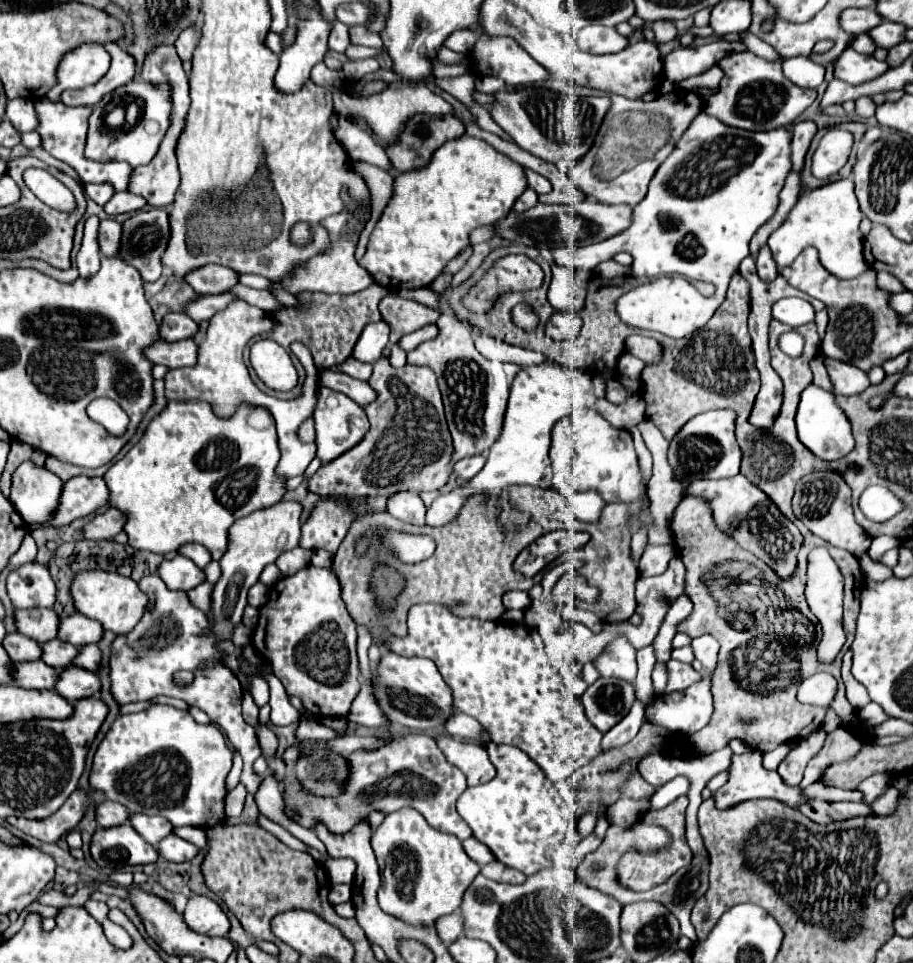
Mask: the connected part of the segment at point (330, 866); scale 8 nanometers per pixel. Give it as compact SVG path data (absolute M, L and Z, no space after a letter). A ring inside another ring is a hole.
M327 859L323 863L331 883L351 883L355 877L355 863L351 859Z

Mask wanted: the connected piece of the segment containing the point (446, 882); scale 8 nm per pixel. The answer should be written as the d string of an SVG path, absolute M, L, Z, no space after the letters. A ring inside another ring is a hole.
M403 807L399 811L387 813L383 823L375 829L371 837L371 847L375 851L383 885L379 887L379 905L385 909L385 913L393 913L395 917L401 917L413 925L435 925L435 921L441 915L449 915L459 909L461 897L467 889L467 885L479 875L479 865L467 857L467 853L461 847L461 841L453 835L441 833L433 829L425 817L409 807Z

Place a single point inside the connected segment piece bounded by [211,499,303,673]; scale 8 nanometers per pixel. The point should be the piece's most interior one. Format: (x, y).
(256, 540)

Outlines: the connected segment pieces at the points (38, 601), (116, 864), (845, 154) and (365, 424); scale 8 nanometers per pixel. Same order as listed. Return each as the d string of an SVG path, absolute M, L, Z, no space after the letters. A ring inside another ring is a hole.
M37 561L25 563L7 575L7 593L15 609L53 607L55 581L49 569Z
M129 823L113 829L97 829L91 841L91 855L105 871L117 871L125 865L145 865L159 859L157 849L147 843Z
M839 127L829 129L813 155L813 175L817 179L827 179L837 173L849 159L853 147L853 135Z
M329 387L317 389L317 405L313 411L315 421L315 445L317 445L317 457L321 463L331 463L333 459L341 457L341 453L353 449L369 431L369 421L365 415L365 409L359 407L355 401L351 401L347 395L333 391Z

